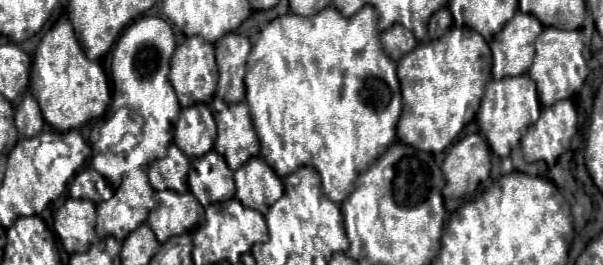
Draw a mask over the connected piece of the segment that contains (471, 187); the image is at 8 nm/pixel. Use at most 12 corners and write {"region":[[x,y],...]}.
{"region":[[478,133],[446,153],[442,195],[474,193],[490,175],[488,141]]}

